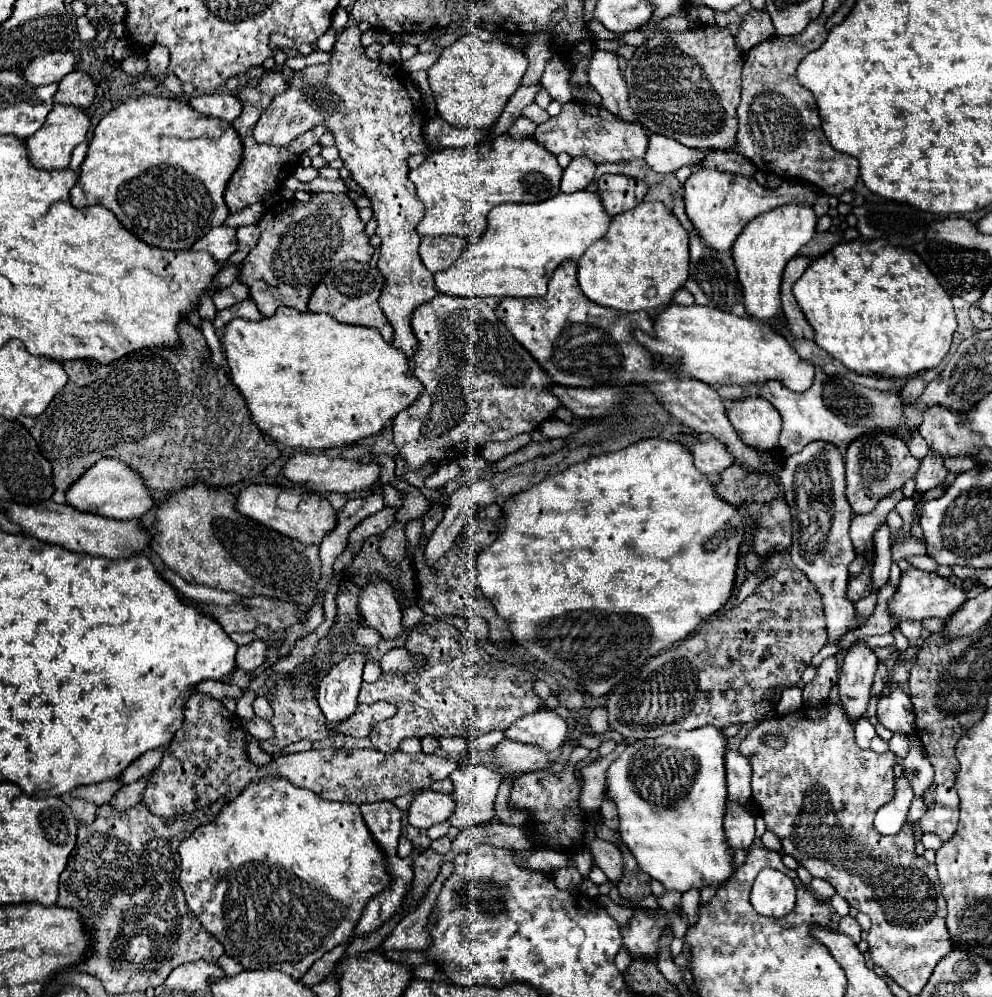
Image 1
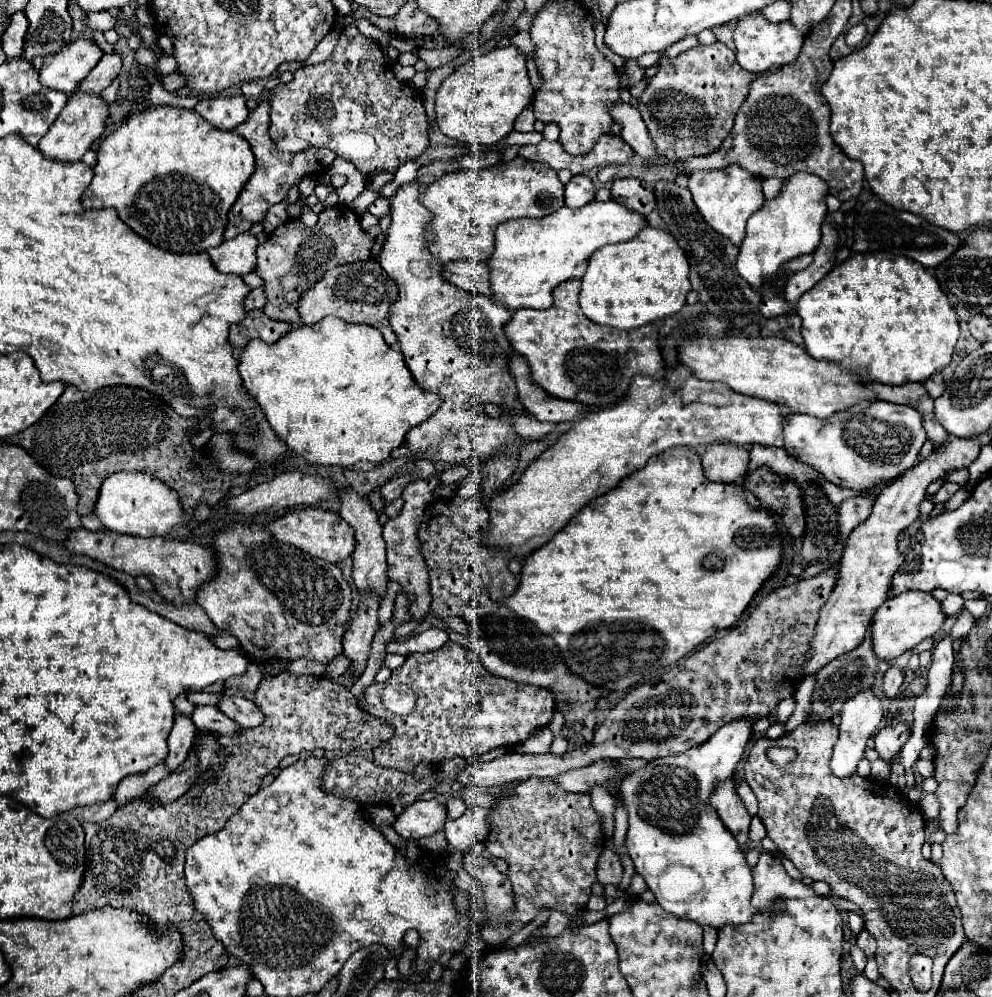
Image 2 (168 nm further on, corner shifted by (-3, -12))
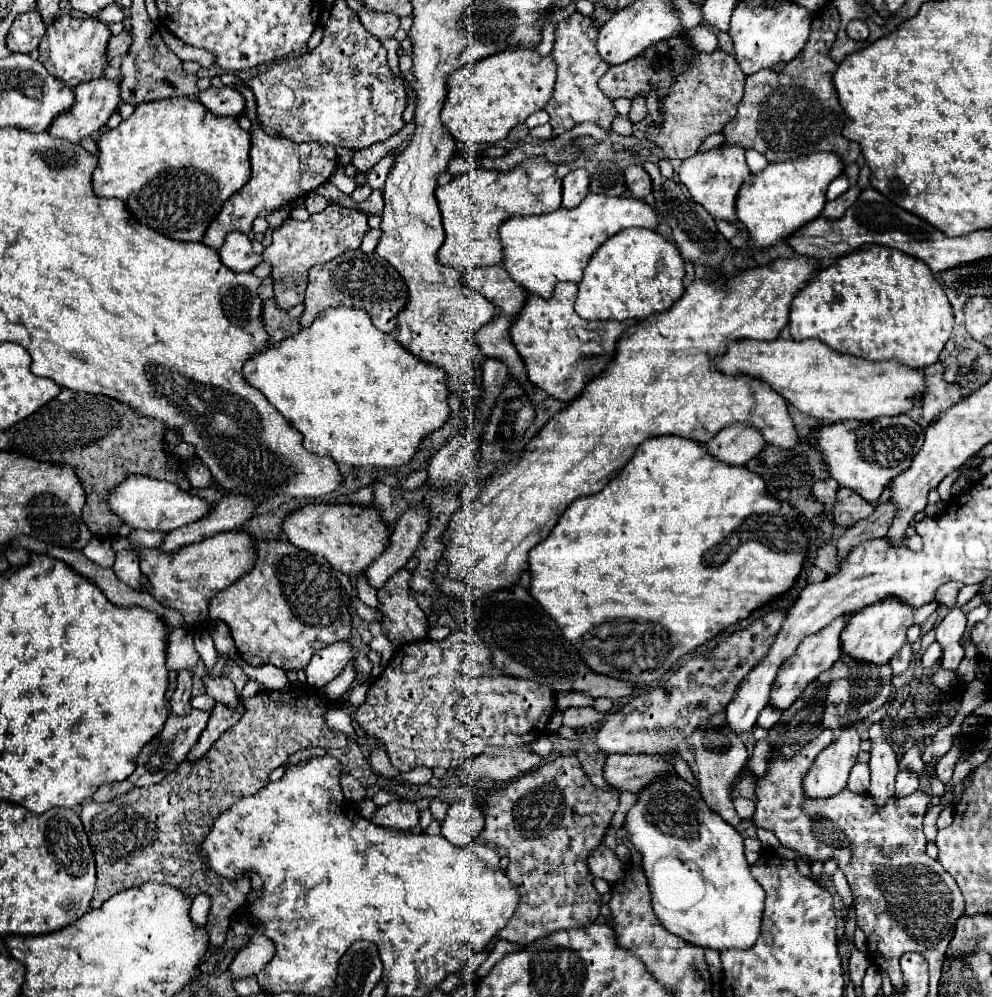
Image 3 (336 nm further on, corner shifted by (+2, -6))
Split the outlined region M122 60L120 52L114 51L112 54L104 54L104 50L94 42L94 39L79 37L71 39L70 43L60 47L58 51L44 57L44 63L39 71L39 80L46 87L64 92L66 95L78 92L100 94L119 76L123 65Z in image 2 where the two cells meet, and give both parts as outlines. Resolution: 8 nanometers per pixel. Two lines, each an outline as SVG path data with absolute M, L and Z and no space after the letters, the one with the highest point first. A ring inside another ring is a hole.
M71 39L70 43L60 47L58 51L44 57L39 80L52 90L72 95L102 56L104 50L94 39Z
M114 51L112 54L104 54L96 67L81 82L80 87L77 88L75 93L100 94L103 92L119 76L123 65L122 60L120 52Z

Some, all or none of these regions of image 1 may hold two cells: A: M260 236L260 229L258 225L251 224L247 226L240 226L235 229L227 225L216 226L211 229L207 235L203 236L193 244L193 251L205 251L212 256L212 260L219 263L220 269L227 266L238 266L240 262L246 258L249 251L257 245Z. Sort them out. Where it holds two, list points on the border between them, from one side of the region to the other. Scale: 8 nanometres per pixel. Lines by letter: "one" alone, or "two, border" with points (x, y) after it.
A: two, border (236, 229), (236, 249), (228, 258), (219, 263)

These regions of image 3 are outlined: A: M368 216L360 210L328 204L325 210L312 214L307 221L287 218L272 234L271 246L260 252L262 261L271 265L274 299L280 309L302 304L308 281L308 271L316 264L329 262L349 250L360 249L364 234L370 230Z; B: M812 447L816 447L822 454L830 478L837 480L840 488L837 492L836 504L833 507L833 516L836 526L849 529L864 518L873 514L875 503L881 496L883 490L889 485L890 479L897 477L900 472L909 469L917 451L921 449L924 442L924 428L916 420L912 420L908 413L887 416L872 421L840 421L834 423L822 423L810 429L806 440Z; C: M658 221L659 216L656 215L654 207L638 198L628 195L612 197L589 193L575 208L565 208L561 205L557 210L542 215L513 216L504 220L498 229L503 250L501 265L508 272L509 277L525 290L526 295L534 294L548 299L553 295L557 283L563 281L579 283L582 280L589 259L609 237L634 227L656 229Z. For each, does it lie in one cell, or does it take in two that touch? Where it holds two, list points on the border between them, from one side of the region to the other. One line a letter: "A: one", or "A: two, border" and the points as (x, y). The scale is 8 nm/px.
A: one
B: two, border (840, 487), (853, 489), (871, 503)
C: one

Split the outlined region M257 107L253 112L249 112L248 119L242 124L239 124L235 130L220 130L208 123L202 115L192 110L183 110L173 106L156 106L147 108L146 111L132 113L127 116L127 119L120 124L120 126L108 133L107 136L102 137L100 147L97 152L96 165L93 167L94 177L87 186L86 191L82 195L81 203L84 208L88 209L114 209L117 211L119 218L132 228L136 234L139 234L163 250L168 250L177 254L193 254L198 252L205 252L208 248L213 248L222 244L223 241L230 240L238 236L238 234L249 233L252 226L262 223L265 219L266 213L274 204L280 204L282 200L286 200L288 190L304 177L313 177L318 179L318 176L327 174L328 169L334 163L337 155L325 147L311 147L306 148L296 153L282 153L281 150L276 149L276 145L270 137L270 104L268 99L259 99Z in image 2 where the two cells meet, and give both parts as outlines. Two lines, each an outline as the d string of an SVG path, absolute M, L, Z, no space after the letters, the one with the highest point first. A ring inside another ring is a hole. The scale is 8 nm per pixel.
M259 99L257 104L256 109L249 112L248 119L233 130L250 143L252 153L255 156L255 172L240 192L232 209L228 212L228 223L223 241L230 240L238 234L249 233L252 226L263 222L264 216L266 216L271 206L286 200L288 190L298 180L306 176L312 176L315 179L318 179L318 176L324 176L337 157L335 152L327 150L325 147L306 148L296 153L282 153L281 150L277 150L269 134L270 104L268 99Z
M156 106L147 108L146 111L132 113L120 126L102 137L100 147L97 152L96 165L93 167L94 177L87 186L86 191L82 195L81 203L84 208L88 209L114 209L117 211L119 218L132 228L136 234L139 234L163 250L168 250L177 254L193 254L205 252L208 248L219 246L223 242L223 235L227 228L228 212L236 203L240 192L242 192L245 184L249 182L250 177L255 172L255 156L252 153L250 143L232 130L220 130L208 123L202 115L192 110L183 110L173 106Z

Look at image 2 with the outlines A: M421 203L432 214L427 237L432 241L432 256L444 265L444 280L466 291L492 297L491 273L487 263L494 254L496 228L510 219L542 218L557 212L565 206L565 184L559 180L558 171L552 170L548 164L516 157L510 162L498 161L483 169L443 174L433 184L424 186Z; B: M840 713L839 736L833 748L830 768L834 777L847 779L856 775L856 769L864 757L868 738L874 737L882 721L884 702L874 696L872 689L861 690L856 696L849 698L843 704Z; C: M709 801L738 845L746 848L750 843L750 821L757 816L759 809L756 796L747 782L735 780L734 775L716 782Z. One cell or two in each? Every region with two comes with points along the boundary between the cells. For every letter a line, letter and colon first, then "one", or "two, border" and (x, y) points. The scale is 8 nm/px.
A: two, border (443, 263), (462, 259), (484, 261), (486, 263)
B: one
C: two, border (737, 781), (737, 793), (751, 817)

